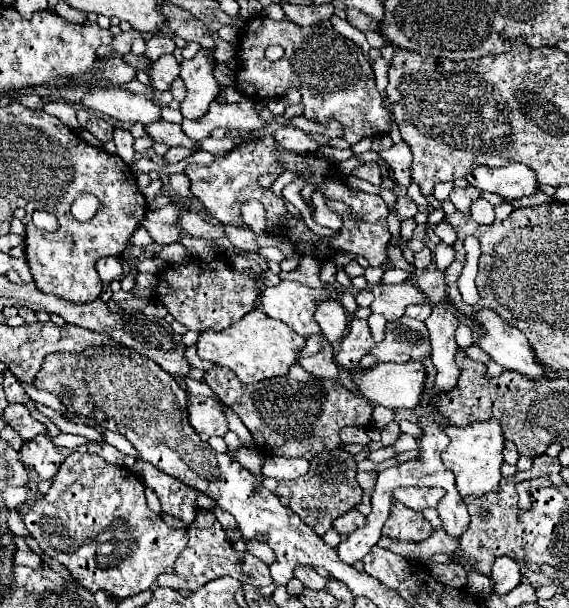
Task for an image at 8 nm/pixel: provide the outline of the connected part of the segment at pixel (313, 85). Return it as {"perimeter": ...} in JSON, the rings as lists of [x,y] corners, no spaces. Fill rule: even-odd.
{"perimeter":[[[267,16],[251,18],[239,32],[241,40],[241,70],[237,84],[253,102],[281,98],[287,88],[297,88],[303,96],[303,116],[317,122],[329,118],[339,120],[345,128],[345,140],[357,144],[363,138],[373,138],[389,132],[389,112],[383,108],[383,98],[375,88],[373,68],[361,48],[337,34],[333,28],[297,26],[291,20],[271,20]],[[279,44],[285,54],[277,62],[265,58],[267,46]]]}

